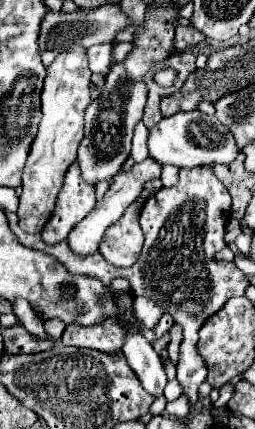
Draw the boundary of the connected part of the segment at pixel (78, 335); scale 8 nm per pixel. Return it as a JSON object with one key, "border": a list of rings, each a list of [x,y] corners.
{"border":[[[106,317],[102,319],[102,323],[96,323],[96,327],[80,327],[72,323],[66,327],[62,335],[62,343],[116,353],[122,349],[124,329],[116,319],[106,319]]]}

